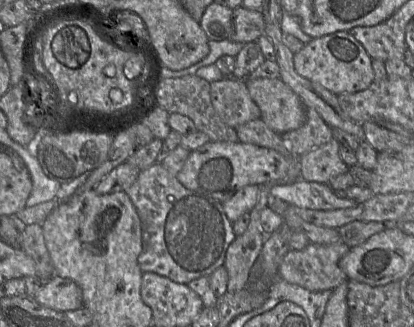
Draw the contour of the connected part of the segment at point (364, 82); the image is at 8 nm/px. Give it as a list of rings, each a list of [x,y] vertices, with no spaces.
[[[338,31],[312,39],[294,54],[293,63],[300,76],[318,83],[335,95],[363,91],[374,81],[372,58],[349,31]]]

